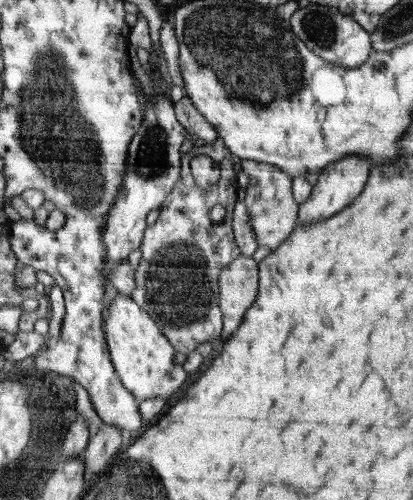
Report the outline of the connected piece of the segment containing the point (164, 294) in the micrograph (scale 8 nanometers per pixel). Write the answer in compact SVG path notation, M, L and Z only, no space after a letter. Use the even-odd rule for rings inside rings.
M220 138L214 142L194 144L184 156L181 180L175 184L173 192L162 203L158 212L159 218L145 231L139 247L141 259L136 269L136 285L131 297L133 300L138 300L138 305L142 304L141 308L146 308L146 313L150 312L150 316L154 316L154 320L158 320L158 324L162 324L162 328L166 328L166 336L170 336L170 340L174 340L173 347L187 356L200 342L212 342L212 338L216 338L222 330L224 314L221 310L220 274L241 254L232 228L232 210L235 209L236 192L238 192L236 174L232 168L236 162L240 162L240 159ZM199 154L210 156L221 168L219 181L210 188L200 188L191 173L191 158ZM214 206L224 206L226 209L225 219L222 222L212 221L210 210Z

